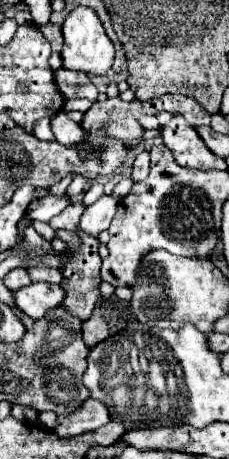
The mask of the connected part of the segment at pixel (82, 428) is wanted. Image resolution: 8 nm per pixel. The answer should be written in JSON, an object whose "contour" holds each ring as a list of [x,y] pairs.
{"contour":[[[90,397],[74,413],[58,417],[58,425],[60,427],[56,429],[56,435],[60,435],[60,437],[74,437],[74,435],[80,435],[80,433],[94,431],[94,429],[98,429],[98,427],[102,427],[106,423],[110,423],[108,409],[104,405],[100,405],[100,401]]]}

